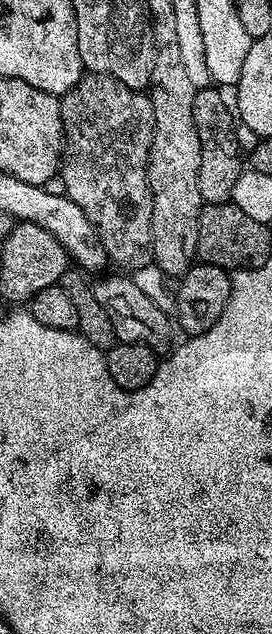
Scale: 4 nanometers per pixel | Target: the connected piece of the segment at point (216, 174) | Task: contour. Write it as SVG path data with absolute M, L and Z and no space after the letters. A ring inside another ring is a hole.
M203 86L193 98L193 122L201 142L201 166L197 174L197 190L201 190L204 204L226 204L231 200L233 186L244 172L245 156L239 153L239 136L235 133L237 120L225 106L215 86Z

